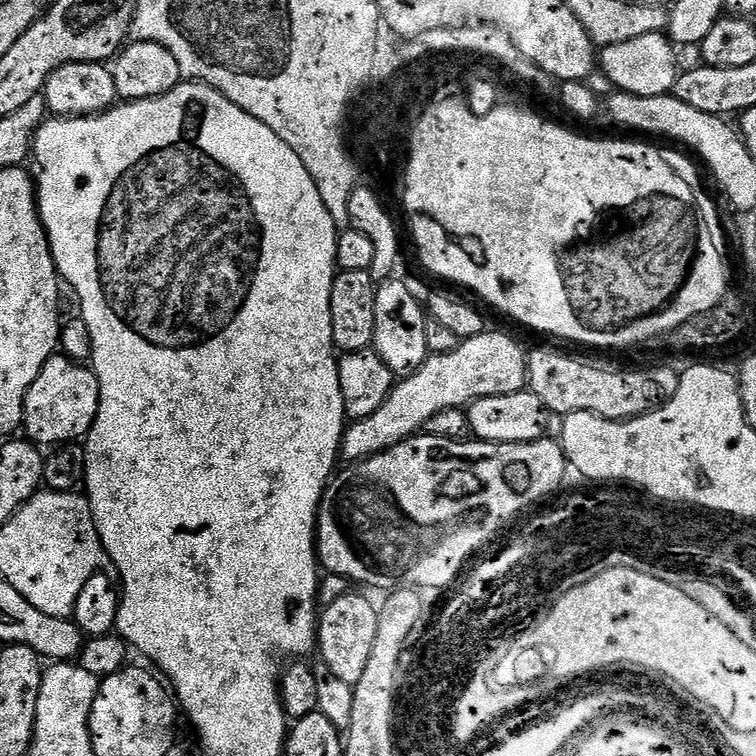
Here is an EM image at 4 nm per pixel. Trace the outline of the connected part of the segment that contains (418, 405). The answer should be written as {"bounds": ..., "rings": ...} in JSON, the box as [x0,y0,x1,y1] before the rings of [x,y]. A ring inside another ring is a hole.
{"bounds":[342,330,528,462],"rings":[[[485,330],[468,340],[461,340],[453,352],[429,355],[428,361],[413,376],[403,377],[393,387],[391,394],[378,406],[378,410],[370,418],[364,418],[347,425],[342,445],[343,459],[348,462],[367,460],[368,457],[384,452],[395,444],[400,444],[410,436],[415,436],[423,429],[427,420],[434,418],[442,410],[464,408],[473,400],[481,400],[487,396],[501,396],[525,391],[528,383],[528,362],[525,349],[520,349],[516,340],[511,340],[504,332]]]}

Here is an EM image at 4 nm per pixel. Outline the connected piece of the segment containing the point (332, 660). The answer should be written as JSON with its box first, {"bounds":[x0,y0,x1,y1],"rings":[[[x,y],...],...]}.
{"bounds":[318,594,378,686],"rings":[[[349,594],[336,596],[328,609],[318,616],[318,656],[324,659],[327,675],[355,686],[370,662],[370,650],[374,650],[374,638],[378,638],[377,605],[372,605],[364,596]]]}

